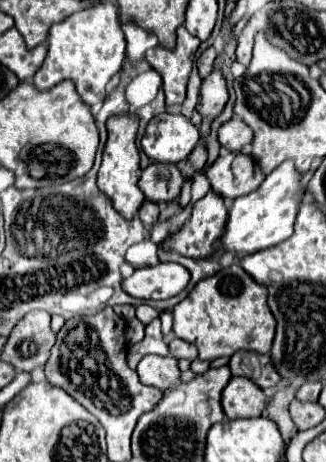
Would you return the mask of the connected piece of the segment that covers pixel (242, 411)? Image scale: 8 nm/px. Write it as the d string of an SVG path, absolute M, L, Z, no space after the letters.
M234 376L222 392L226 418L258 418L266 408L264 392L248 378Z

